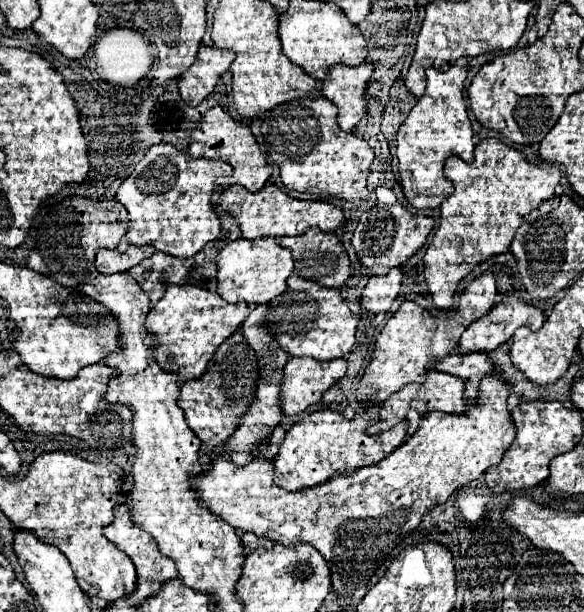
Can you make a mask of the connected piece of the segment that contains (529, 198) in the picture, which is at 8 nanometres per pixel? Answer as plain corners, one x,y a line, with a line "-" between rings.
485,138
475,148
475,160
471,164
463,162
461,158
453,156
445,164
445,176
453,182
455,192
441,204
441,224
435,232
431,244
427,246
427,252
423,256
425,264
425,282
429,286
429,294
433,296
433,304
437,310
451,310
453,308
453,294
457,292
459,280
463,280
467,274
473,272
473,268
481,262
487,262
489,258
503,254
509,250
511,240
517,232
517,228
527,220
527,214
533,212
533,208
539,208
541,202
555,196
555,188
559,184
559,170
557,166
547,166
547,170
531,164
525,160
523,152
509,148
497,138

